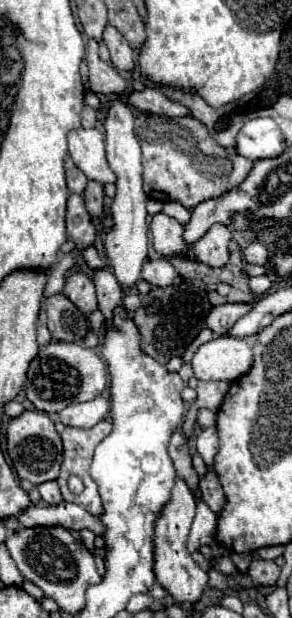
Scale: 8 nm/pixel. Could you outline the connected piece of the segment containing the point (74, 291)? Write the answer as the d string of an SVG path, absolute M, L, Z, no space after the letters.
M72 273L66 279L66 287L62 291L84 315L90 315L96 309L96 289L88 275Z

